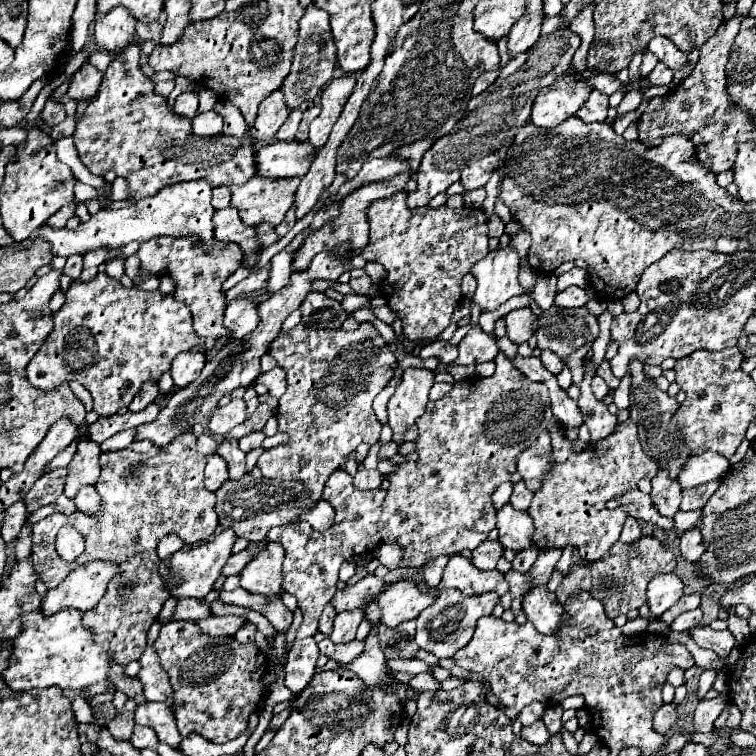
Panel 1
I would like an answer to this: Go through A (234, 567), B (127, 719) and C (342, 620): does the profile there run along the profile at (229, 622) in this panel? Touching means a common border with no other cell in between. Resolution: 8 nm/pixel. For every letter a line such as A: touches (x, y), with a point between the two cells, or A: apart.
A: apart
B: apart
C: apart

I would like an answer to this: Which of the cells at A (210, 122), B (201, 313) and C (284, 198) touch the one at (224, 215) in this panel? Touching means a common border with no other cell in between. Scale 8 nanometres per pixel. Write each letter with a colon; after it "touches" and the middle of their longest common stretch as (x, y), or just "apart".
A: apart
B: touches (236, 244)
C: touches (241, 218)

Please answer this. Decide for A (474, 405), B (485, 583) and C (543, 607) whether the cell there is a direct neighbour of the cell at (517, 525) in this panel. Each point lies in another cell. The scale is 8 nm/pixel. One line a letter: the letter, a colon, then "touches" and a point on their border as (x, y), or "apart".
A: touches (496, 518)
B: apart
C: apart

